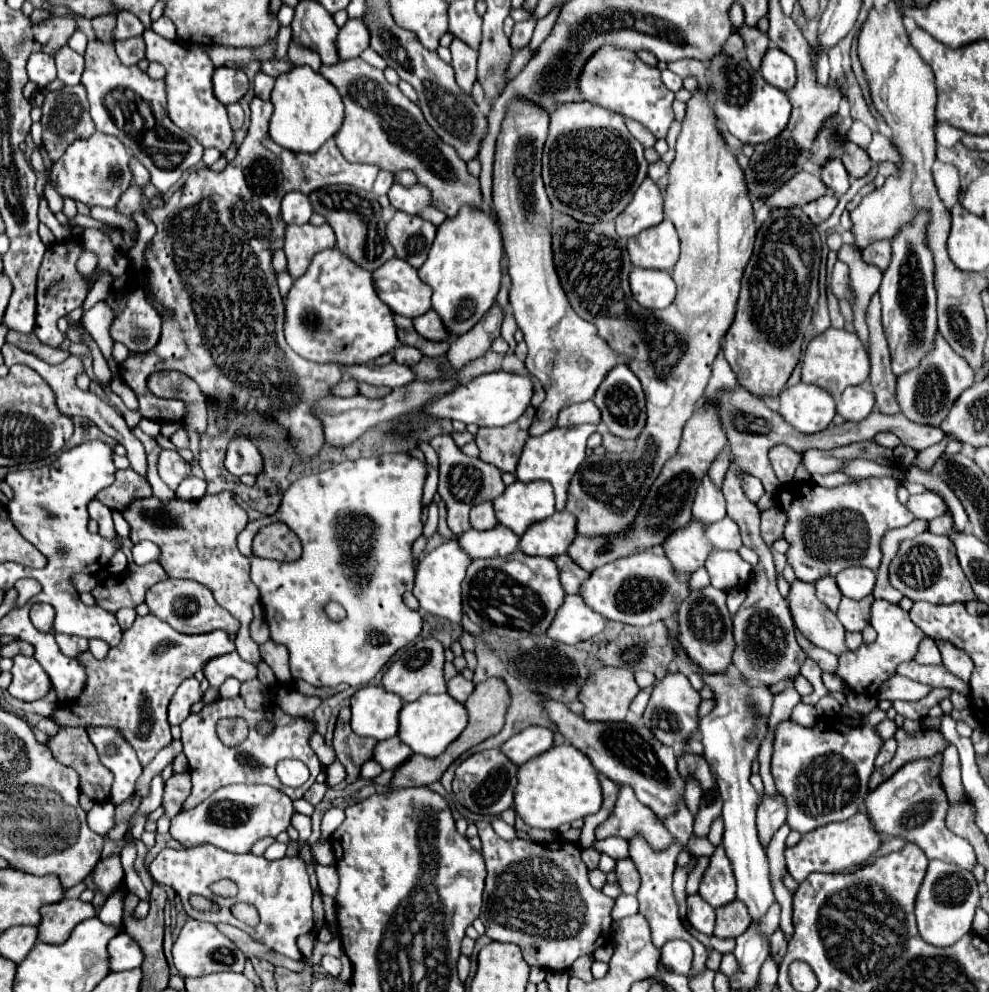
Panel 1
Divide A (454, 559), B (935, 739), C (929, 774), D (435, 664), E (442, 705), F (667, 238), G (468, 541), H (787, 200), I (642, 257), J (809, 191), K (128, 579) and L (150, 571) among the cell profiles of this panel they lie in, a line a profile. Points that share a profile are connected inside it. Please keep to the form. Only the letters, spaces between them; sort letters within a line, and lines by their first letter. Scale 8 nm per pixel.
A
B
C
D
E
F I
G
H J
K L

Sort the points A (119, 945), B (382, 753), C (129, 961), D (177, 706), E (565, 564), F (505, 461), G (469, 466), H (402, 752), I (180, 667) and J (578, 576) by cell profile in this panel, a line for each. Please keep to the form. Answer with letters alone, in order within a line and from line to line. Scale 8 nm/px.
A C
B H
D
E J
F
G
I

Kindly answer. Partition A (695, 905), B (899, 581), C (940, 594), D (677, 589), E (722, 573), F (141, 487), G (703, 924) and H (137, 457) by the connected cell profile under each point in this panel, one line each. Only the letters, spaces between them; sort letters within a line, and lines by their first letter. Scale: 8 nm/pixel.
A G
B C
D
E
F
H

